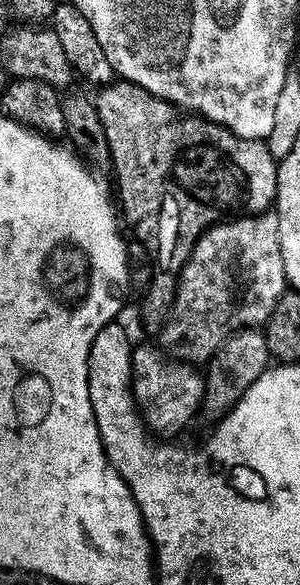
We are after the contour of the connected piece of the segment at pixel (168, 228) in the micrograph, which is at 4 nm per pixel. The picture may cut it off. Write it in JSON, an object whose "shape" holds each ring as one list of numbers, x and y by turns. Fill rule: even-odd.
{"shape":[[112,81,100,86,98,91,99,96,95,95,93,100,101,119,101,138,107,142,111,167,115,170,115,183,119,186,117,203,121,208,122,218,126,226,128,223,133,230,139,231,141,242,155,247,155,259,159,262,160,271,152,277,151,284,143,295,143,304,139,307,144,329,155,333,171,316,176,273,186,265,193,245,208,227,220,222,219,211,258,215,268,210,274,204,277,193,279,165,273,153,269,153,264,140,237,137,228,127,213,123,210,119,200,117,195,127,189,127,189,113,177,113,175,125,165,125,169,121,170,111,173,110,172,104,149,93,141,85]]}

